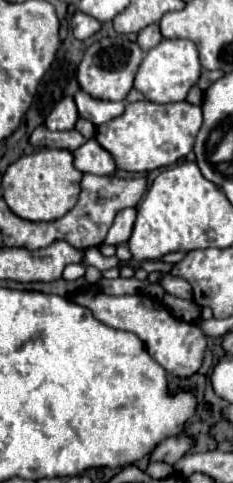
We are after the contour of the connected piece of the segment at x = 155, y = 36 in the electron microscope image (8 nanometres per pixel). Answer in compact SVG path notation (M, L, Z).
M149 24L149 26L143 28L143 30L139 32L139 36L137 36L137 44L139 44L139 48L141 48L143 52L151 50L151 48L157 46L161 40L163 40L163 36L161 36L157 24Z

